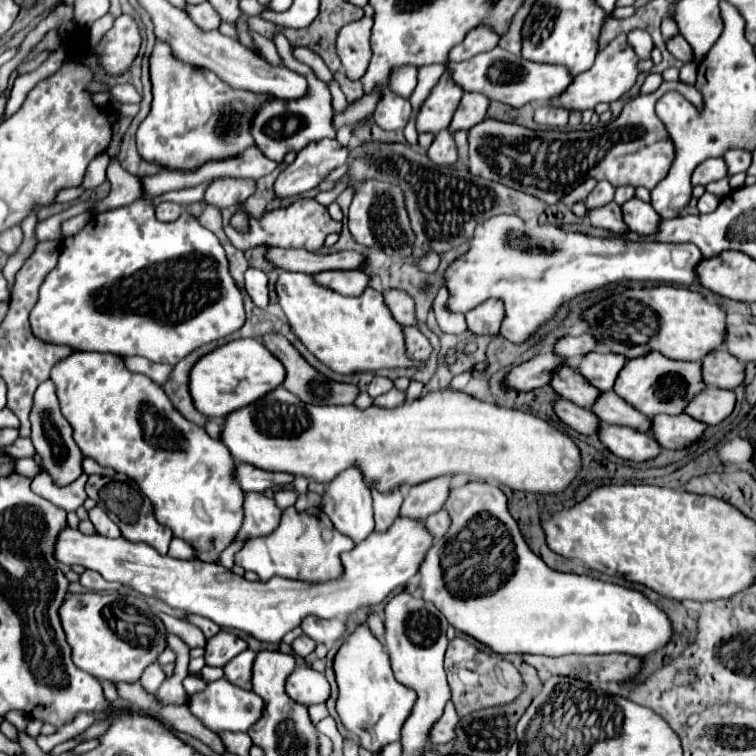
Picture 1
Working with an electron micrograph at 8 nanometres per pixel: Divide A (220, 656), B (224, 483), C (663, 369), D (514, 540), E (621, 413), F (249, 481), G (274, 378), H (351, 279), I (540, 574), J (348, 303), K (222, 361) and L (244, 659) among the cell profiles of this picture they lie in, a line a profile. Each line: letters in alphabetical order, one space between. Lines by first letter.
A
B
C
D I
E
F
G K
H
J
L

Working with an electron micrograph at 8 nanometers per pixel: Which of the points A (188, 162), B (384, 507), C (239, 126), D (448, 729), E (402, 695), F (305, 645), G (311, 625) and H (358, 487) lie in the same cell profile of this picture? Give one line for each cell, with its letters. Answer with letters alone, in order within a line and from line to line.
A C
B
D
E
F
G
H

